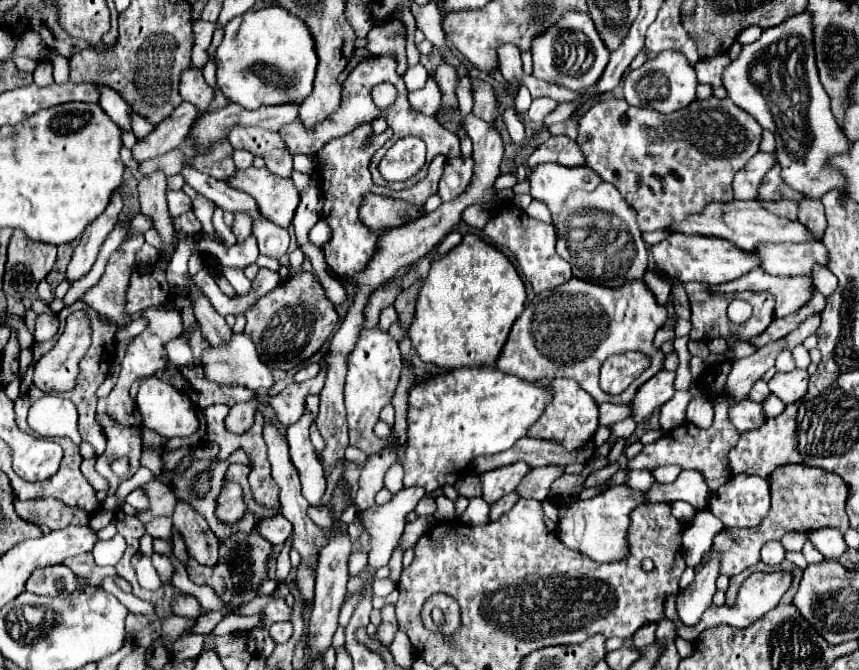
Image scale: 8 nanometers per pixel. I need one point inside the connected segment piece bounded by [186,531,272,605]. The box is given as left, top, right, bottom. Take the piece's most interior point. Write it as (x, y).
(243, 564)

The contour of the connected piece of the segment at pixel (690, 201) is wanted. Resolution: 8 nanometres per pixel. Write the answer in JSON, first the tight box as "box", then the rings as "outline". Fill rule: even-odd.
{"box":[578,99,762,231],"outline":[[[624,99],[596,101],[580,119],[578,147],[586,155],[586,165],[604,181],[610,181],[636,211],[642,231],[666,229],[672,221],[682,221],[690,213],[700,213],[712,201],[732,201],[730,183],[734,175],[760,151],[762,127],[750,113],[736,107],[730,99],[694,101],[686,109],[672,115],[662,115],[654,109],[632,107]]]}

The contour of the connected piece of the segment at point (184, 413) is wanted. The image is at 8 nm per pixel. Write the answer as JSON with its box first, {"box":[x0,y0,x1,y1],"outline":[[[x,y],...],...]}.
{"box":[136,377,200,441],"outline":[[[156,377],[142,379],[142,385],[140,385],[140,391],[136,397],[136,405],[138,405],[138,411],[142,413],[144,427],[154,429],[154,433],[158,433],[166,441],[170,441],[174,437],[190,437],[190,435],[198,433],[198,429],[200,429],[200,421],[196,417],[196,409],[192,405],[190,397],[184,395],[182,391],[158,381]]]}

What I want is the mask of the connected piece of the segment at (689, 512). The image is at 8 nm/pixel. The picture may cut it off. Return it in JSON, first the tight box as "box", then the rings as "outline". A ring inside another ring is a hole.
{"box":[672,501,696,521],"outline":[[[676,501],[676,503],[672,505],[672,513],[674,513],[680,521],[690,521],[696,511],[694,511],[690,505],[686,505],[684,501]]]}

